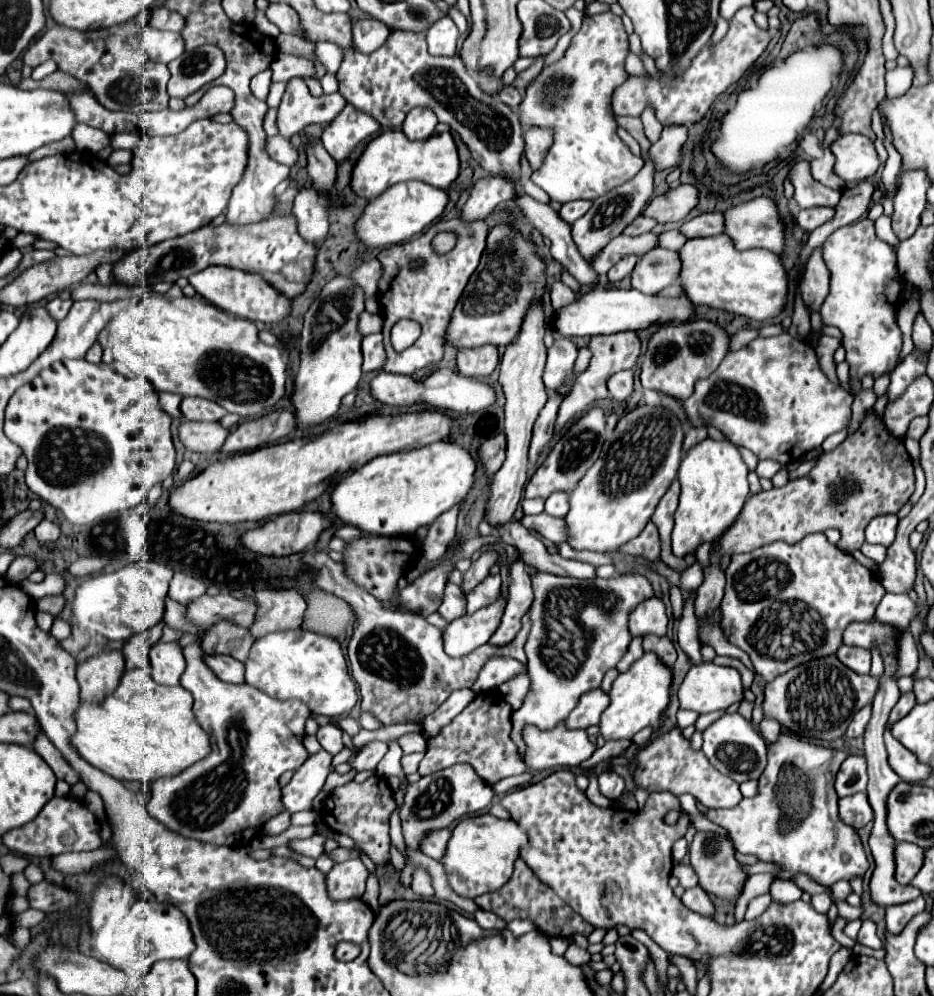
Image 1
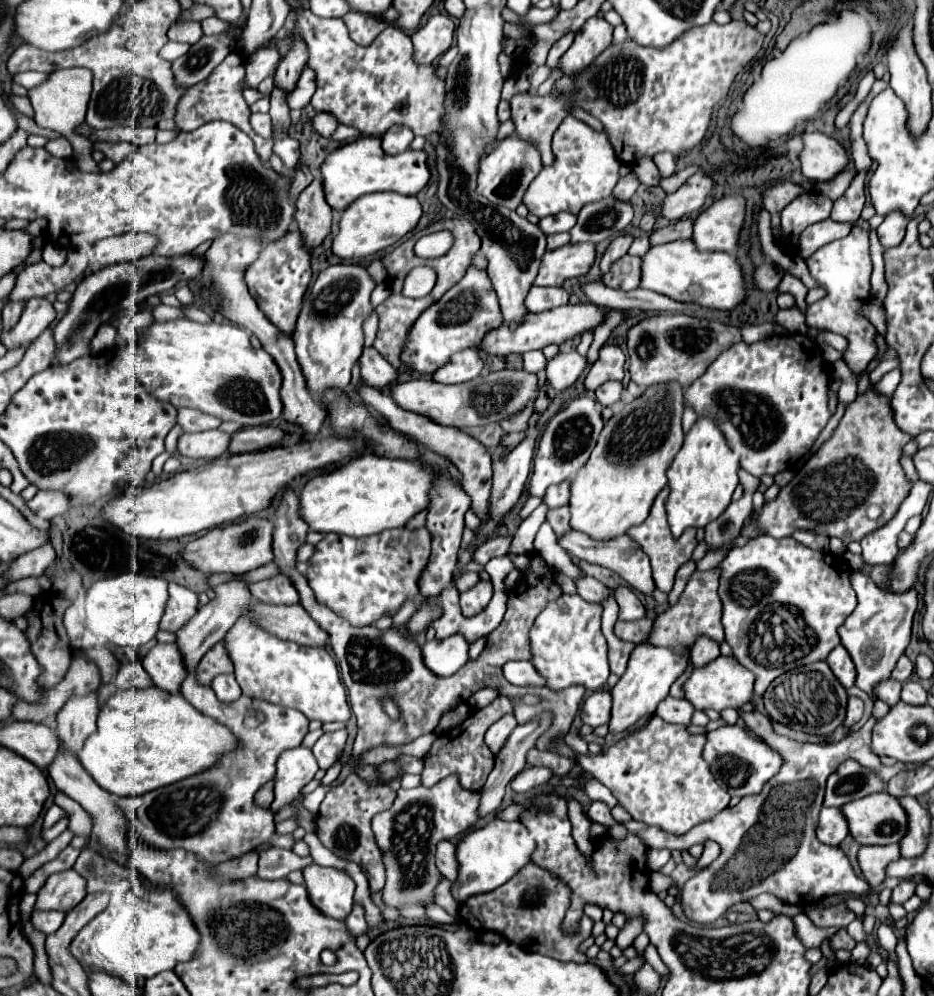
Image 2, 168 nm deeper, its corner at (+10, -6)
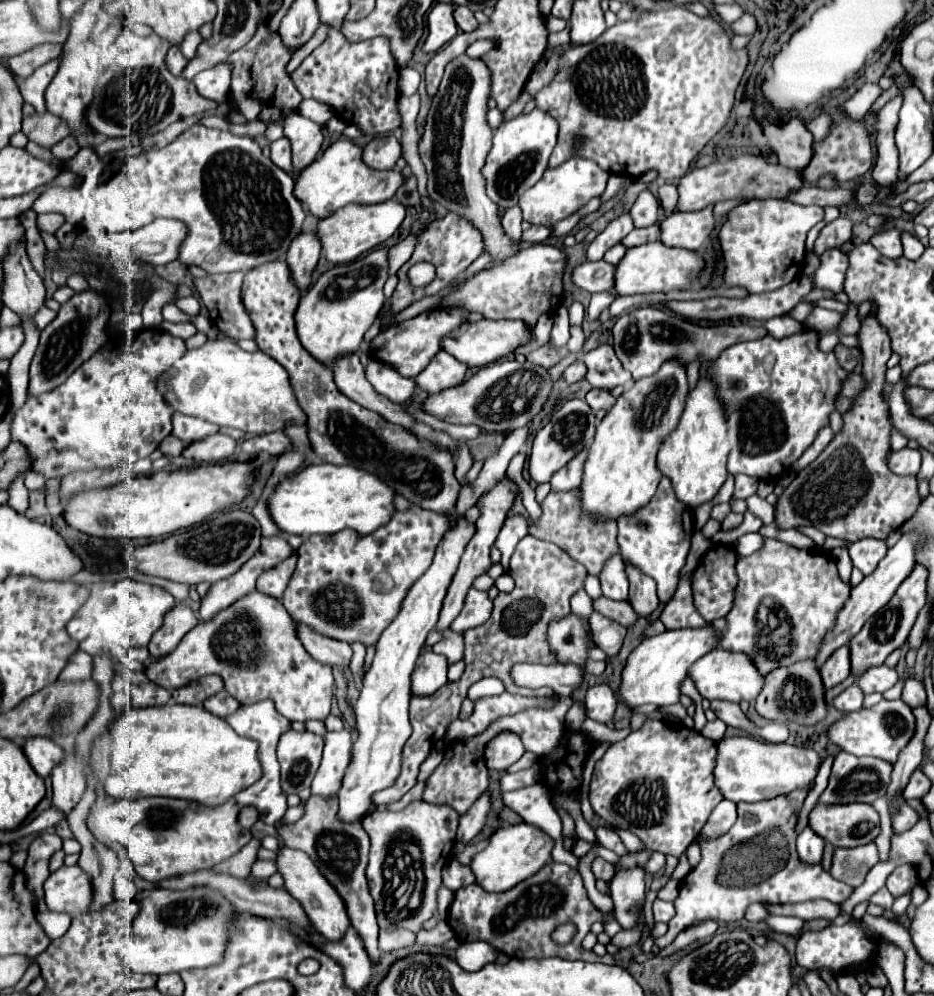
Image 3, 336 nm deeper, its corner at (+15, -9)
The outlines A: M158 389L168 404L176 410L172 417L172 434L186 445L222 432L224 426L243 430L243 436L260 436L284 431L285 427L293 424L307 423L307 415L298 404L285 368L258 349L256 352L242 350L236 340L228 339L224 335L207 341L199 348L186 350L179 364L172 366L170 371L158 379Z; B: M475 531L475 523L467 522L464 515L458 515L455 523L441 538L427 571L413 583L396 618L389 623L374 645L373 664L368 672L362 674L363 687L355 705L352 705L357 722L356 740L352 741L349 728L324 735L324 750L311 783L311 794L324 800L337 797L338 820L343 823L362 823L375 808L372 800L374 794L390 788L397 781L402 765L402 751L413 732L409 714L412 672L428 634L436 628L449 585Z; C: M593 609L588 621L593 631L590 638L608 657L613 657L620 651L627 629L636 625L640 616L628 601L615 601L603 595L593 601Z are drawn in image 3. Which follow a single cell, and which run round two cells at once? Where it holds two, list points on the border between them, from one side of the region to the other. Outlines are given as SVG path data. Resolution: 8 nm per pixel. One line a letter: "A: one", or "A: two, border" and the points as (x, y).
A: two, border (176, 411), (200, 417), (222, 428)
B: two, border (353, 741), (351, 744), (350, 760), (342, 775), (341, 785), (335, 794), (336, 796)
C: two, border (594, 611), (596, 610), (613, 619), (626, 629)

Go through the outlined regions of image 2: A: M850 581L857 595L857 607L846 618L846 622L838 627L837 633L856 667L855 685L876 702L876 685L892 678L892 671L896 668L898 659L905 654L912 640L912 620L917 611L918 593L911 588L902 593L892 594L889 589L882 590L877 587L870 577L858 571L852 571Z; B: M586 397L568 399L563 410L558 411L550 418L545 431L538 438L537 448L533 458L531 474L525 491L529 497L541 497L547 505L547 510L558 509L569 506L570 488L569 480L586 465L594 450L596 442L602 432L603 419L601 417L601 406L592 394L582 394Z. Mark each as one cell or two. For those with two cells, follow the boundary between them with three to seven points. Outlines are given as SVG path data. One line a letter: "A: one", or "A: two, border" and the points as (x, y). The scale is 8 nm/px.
A: one
B: two, border (567, 481), (551, 485), (545, 491), (543, 498)

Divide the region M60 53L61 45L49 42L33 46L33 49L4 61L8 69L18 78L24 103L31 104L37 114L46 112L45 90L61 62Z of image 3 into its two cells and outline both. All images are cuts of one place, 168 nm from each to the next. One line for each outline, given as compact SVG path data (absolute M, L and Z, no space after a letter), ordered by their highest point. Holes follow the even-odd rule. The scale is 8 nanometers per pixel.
M49 42L44 45L33 46L33 49L21 52L21 54L16 56L11 56L11 58L6 59L4 62L15 77L25 79L32 76L36 68L55 60L60 56L60 53L61 45Z
M61 55L55 60L47 62L44 66L36 68L32 76L25 79L18 79L19 90L23 95L24 103L31 104L37 114L46 112L45 90L56 74L59 62L61 62Z

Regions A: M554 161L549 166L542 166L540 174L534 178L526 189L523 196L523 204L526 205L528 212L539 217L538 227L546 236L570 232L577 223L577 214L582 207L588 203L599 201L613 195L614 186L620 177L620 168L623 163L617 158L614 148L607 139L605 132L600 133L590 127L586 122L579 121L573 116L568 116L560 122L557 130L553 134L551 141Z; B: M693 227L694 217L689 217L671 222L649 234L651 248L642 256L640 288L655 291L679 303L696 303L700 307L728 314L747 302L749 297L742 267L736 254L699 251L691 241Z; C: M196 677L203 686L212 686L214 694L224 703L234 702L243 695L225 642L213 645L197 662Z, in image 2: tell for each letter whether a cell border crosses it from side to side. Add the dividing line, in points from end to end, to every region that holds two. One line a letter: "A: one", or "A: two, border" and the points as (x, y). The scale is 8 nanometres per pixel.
A: two, border (576, 215), (563, 210), (556, 214), (545, 216), (541, 220)
B: two, border (690, 239), (678, 239), (651, 246)
C: two, border (234, 674), (232, 672), (221, 673), (210, 683), (211, 685)

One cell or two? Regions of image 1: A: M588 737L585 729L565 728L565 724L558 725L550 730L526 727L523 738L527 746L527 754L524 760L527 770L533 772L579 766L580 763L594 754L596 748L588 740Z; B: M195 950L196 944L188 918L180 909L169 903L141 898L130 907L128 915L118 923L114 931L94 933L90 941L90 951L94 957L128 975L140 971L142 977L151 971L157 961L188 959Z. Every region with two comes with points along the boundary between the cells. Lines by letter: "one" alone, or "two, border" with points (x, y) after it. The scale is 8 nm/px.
A: one
B: one

